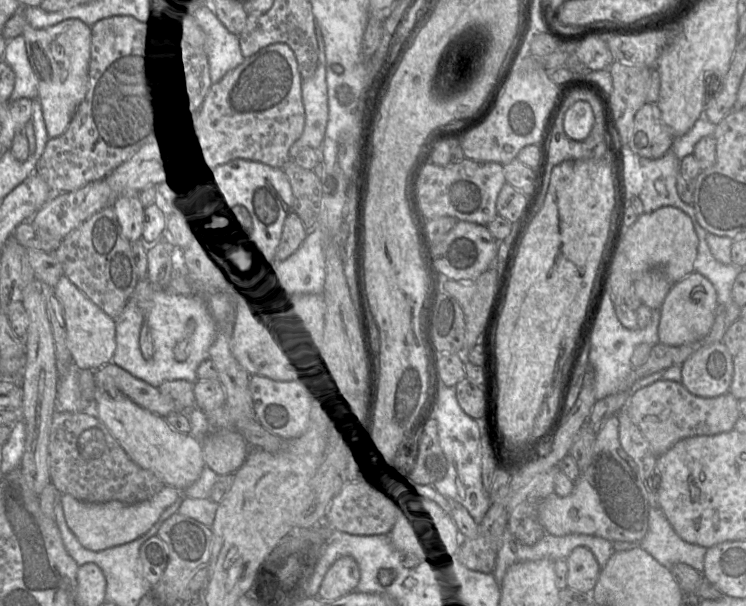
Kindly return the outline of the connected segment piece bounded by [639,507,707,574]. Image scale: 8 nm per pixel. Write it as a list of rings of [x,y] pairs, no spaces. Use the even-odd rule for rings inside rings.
[[[650,507],[648,531],[639,542],[639,546],[651,554],[660,564],[670,568],[670,570],[674,564],[682,562],[692,566],[695,570],[703,574],[707,548],[683,540],[676,533],[660,507]]]

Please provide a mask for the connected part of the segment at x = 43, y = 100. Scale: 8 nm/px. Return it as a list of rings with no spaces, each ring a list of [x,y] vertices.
[[[73,18],[43,29],[35,29],[27,22],[22,35],[27,57],[38,79],[38,99],[48,136],[59,137],[68,128],[88,90],[92,29]]]

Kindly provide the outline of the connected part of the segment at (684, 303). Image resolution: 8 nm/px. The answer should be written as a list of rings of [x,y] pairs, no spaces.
[[[692,272],[675,283],[660,308],[659,343],[681,346],[703,339],[710,332],[715,319],[717,293],[711,282],[698,272]]]

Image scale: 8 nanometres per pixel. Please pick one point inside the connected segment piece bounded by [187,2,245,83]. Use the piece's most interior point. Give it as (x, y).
(221, 47)

